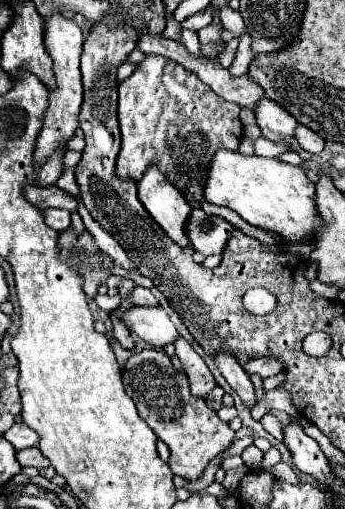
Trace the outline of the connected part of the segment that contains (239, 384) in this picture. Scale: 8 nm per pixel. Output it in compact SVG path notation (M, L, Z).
M217 353L215 363L221 371L221 375L227 379L227 383L233 387L233 391L241 397L245 407L255 407L255 389L249 379L249 375L243 371L243 367L229 355L229 353Z

